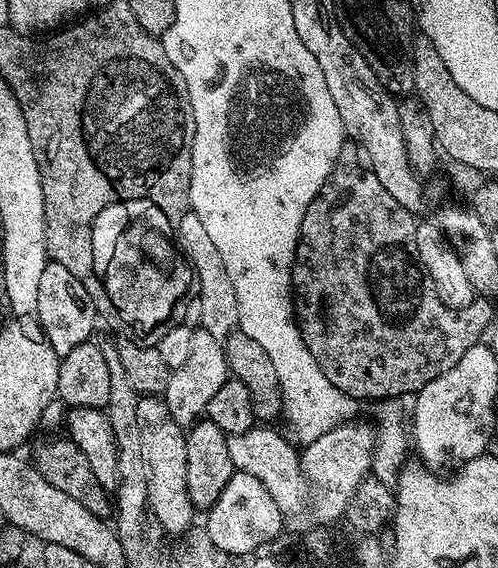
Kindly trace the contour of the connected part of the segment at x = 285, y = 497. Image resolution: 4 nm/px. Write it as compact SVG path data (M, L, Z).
M255 427L244 435L229 435L228 455L232 455L232 463L237 472L252 475L255 479L260 479L260 483L264 483L268 495L276 499L276 507L280 507L282 514L294 515L307 504L308 486L306 476L302 473L299 450L283 437L274 427Z

